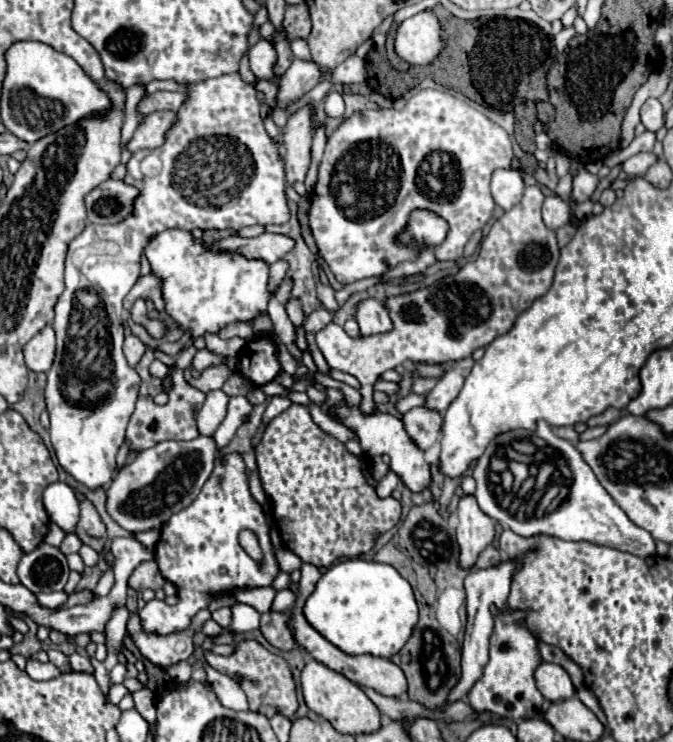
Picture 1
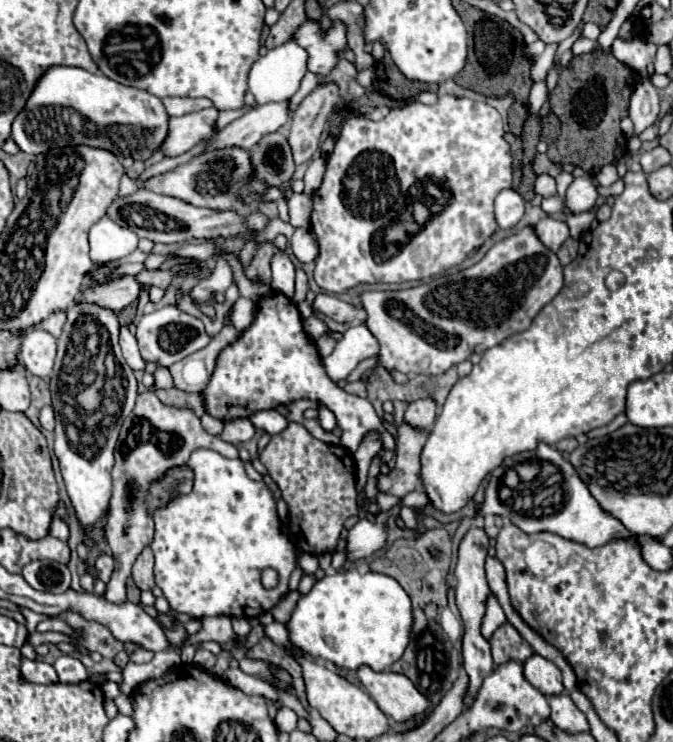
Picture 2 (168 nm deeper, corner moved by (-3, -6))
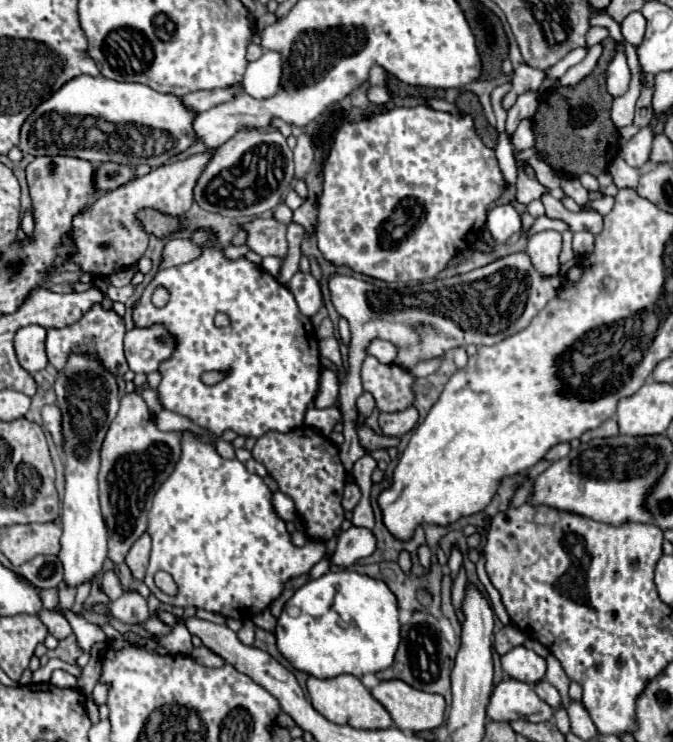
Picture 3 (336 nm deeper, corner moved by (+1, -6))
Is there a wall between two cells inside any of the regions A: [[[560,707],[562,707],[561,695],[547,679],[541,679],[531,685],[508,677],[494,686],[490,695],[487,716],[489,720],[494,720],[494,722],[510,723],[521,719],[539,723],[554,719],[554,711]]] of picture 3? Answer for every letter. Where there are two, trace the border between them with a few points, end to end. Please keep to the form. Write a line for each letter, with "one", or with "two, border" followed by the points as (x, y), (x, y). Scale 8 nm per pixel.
A: two, border (532, 684), (534, 691), (555, 709)

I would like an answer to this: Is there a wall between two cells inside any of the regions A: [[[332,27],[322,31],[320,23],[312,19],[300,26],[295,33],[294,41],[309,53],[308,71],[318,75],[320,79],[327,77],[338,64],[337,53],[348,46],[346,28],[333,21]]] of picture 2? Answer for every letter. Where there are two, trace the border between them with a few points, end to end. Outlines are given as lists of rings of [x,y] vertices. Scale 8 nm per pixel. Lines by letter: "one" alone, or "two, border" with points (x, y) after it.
A: one

